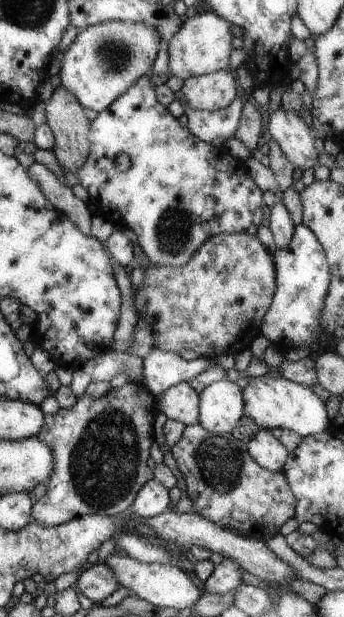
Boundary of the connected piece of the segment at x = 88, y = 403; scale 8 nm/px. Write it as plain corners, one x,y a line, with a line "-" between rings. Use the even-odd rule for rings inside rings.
127,382
121,388
111,388
96,399
83,394
72,409
61,408
57,414
45,415
45,424
36,437
54,451
54,473
47,483
45,495
32,507
32,517
42,526
60,526
87,514
119,516
127,512
142,487
153,479
147,465
149,447
153,445
155,397
146,387

